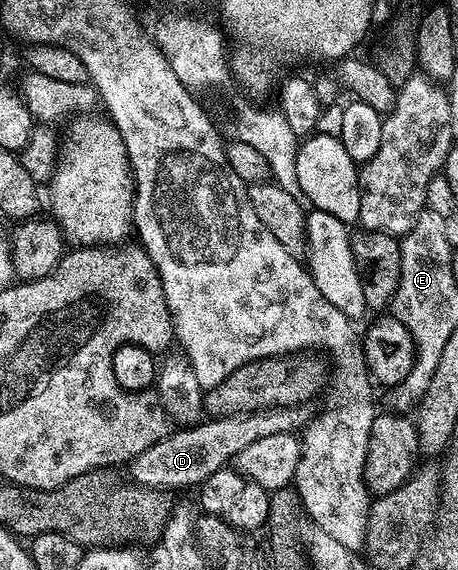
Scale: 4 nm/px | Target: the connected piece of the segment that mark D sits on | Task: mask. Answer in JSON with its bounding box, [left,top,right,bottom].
[128,404,311,492]

